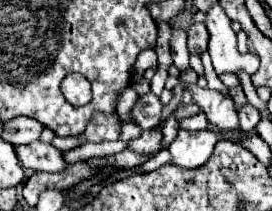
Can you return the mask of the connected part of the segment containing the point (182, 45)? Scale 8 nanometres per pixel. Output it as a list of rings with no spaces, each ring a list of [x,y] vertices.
[[[173,28],[173,36],[171,36],[171,56],[173,56],[173,64],[179,68],[179,72],[187,72],[189,66],[189,48],[187,48],[187,36],[183,30]]]

